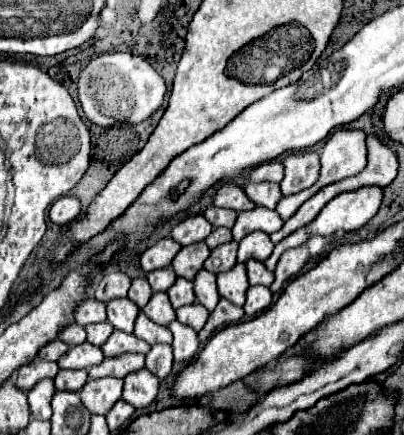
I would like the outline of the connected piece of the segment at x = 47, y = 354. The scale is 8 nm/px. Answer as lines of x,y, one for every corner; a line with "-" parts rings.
54,340
50,342
48,346
44,346
40,352
38,352
38,358
42,360
60,360
64,354
68,352
68,344
64,344
62,340

